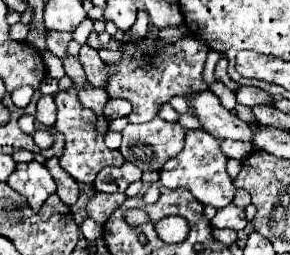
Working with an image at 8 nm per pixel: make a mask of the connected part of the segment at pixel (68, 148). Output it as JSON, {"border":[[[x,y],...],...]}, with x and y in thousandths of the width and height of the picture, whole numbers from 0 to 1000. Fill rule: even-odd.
{"border":[[[248,333],[234,357],[200,357],[186,373],[193,420],[200,420],[200,467],[186,482],[186,506],[200,522],[221,529],[221,600],[207,608],[207,647],[269,710],[269,718],[324,718],[331,678],[366,655],[366,647],[428,647],[428,616],[407,584],[372,584],[359,569],[359,522],[331,506],[331,475],[338,451],[290,420],[269,396],[269,365],[262,365],[262,333]]]}

